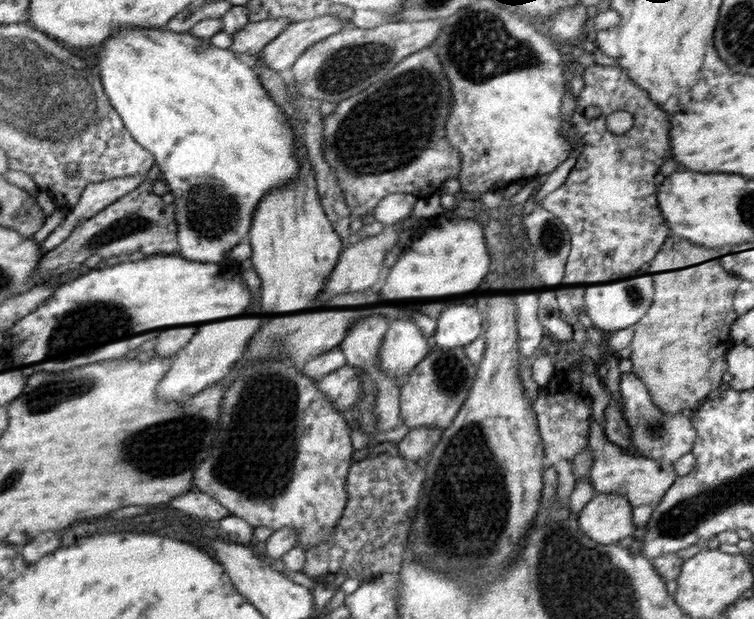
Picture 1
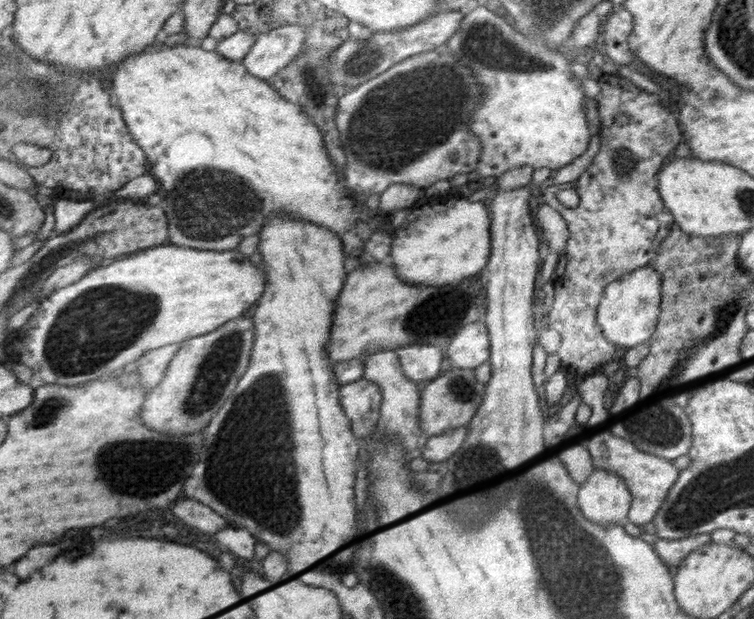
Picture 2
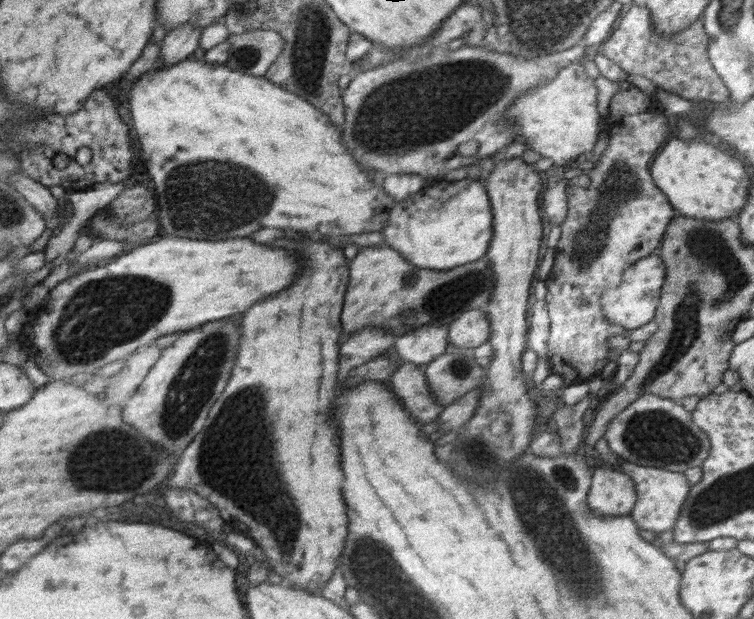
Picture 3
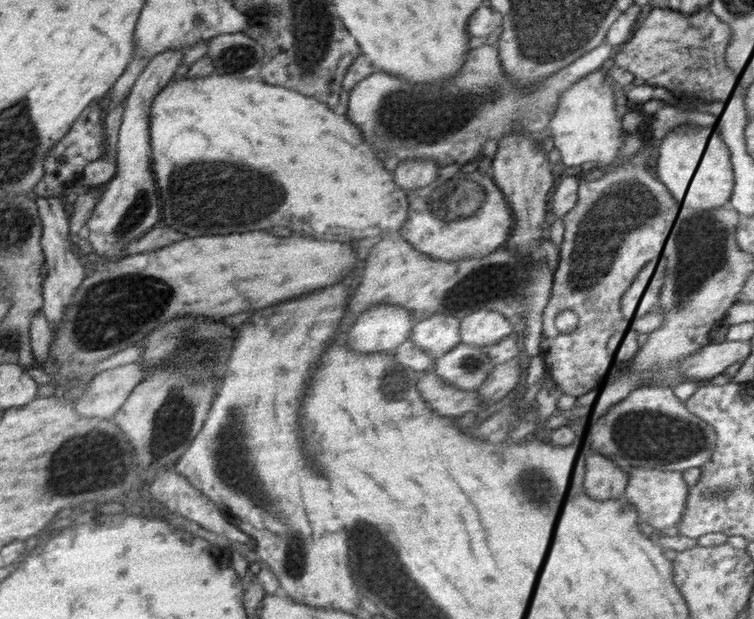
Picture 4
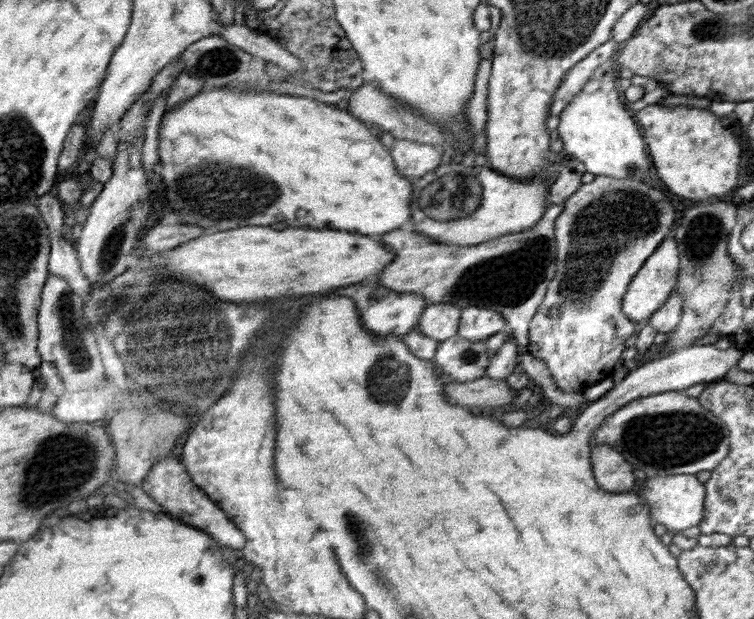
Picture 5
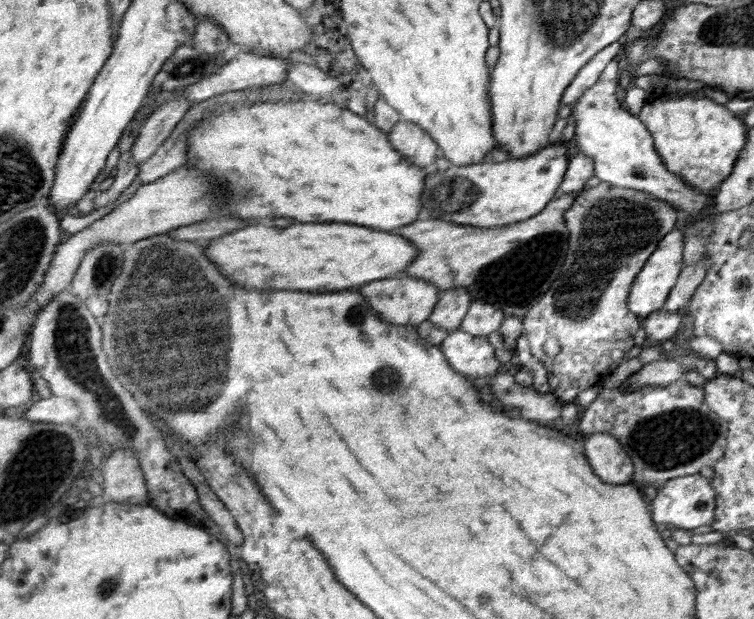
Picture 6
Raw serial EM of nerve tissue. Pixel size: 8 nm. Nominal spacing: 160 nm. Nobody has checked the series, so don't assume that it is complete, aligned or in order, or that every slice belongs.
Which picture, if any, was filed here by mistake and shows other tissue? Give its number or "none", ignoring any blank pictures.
none

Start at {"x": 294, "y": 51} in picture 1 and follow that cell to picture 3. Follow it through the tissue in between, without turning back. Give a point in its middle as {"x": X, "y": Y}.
{"x": 252, "y": 53}

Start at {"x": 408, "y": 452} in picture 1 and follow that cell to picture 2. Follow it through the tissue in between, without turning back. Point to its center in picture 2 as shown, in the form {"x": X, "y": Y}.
{"x": 438, "y": 449}

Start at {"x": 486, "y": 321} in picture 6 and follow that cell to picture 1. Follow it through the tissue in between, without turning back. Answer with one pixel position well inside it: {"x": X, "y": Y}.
{"x": 457, "y": 326}

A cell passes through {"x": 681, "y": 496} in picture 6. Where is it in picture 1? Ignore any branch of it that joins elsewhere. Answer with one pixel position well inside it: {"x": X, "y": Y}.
{"x": 644, "y": 481}

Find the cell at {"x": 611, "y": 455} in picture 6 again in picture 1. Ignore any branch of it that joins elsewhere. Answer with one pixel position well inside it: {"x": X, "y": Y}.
{"x": 607, "y": 518}

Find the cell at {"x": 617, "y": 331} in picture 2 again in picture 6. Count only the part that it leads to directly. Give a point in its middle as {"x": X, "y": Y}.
{"x": 651, "y": 290}

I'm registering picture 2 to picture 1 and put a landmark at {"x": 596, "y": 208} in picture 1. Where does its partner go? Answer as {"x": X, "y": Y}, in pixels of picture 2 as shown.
{"x": 597, "y": 206}

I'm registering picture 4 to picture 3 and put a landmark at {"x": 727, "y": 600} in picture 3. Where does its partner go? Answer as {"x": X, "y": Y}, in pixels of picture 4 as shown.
{"x": 721, "y": 598}

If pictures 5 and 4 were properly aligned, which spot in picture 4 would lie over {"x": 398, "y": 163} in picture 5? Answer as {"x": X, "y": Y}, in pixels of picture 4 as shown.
{"x": 403, "y": 165}

